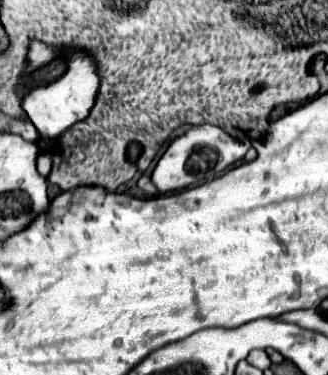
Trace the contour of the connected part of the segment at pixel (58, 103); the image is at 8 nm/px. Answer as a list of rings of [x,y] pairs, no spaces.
[[[31,40],[29,44],[29,52],[27,52],[27,60],[29,60],[28,66],[24,72],[23,77],[35,78],[35,74],[39,70],[43,70],[45,66],[57,62],[57,60],[63,60],[65,62],[65,72],[55,78],[53,82],[43,82],[43,80],[33,80],[31,82],[31,88],[22,97],[22,107],[29,117],[30,121],[35,124],[35,128],[39,130],[39,134],[63,134],[65,130],[69,130],[73,124],[77,122],[83,122],[89,114],[91,114],[91,108],[95,106],[97,102],[97,94],[99,94],[99,86],[101,86],[101,78],[99,78],[99,68],[97,68],[97,60],[93,58],[93,54],[89,54],[87,50],[81,50],[81,48],[61,48],[61,46],[51,46],[51,44],[45,44],[43,40]]]

